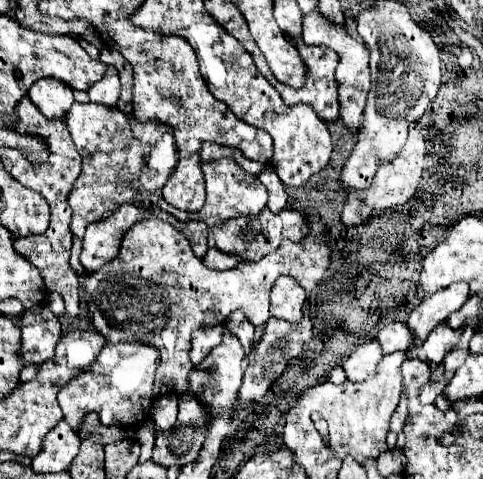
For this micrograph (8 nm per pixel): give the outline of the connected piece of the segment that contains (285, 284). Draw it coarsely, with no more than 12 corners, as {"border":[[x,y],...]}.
{"border":[[294,277],[276,279],[270,315],[300,323],[306,291]]}

